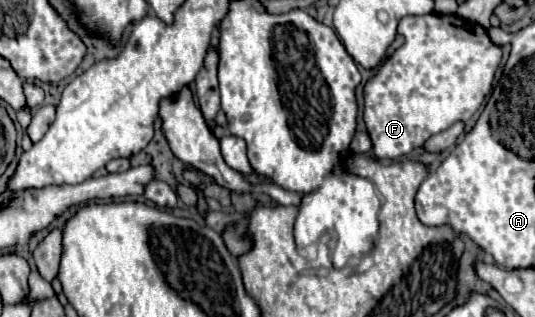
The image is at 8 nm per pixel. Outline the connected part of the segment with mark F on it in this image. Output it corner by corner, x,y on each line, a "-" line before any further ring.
407,16
399,22
399,34
405,36
405,44
387,58
375,78
365,86
365,126
373,142
373,154
381,160
405,156
451,124
459,120
467,122
489,94
495,70
501,62
501,48
491,42
487,30
461,18
459,26
453,26
447,16

